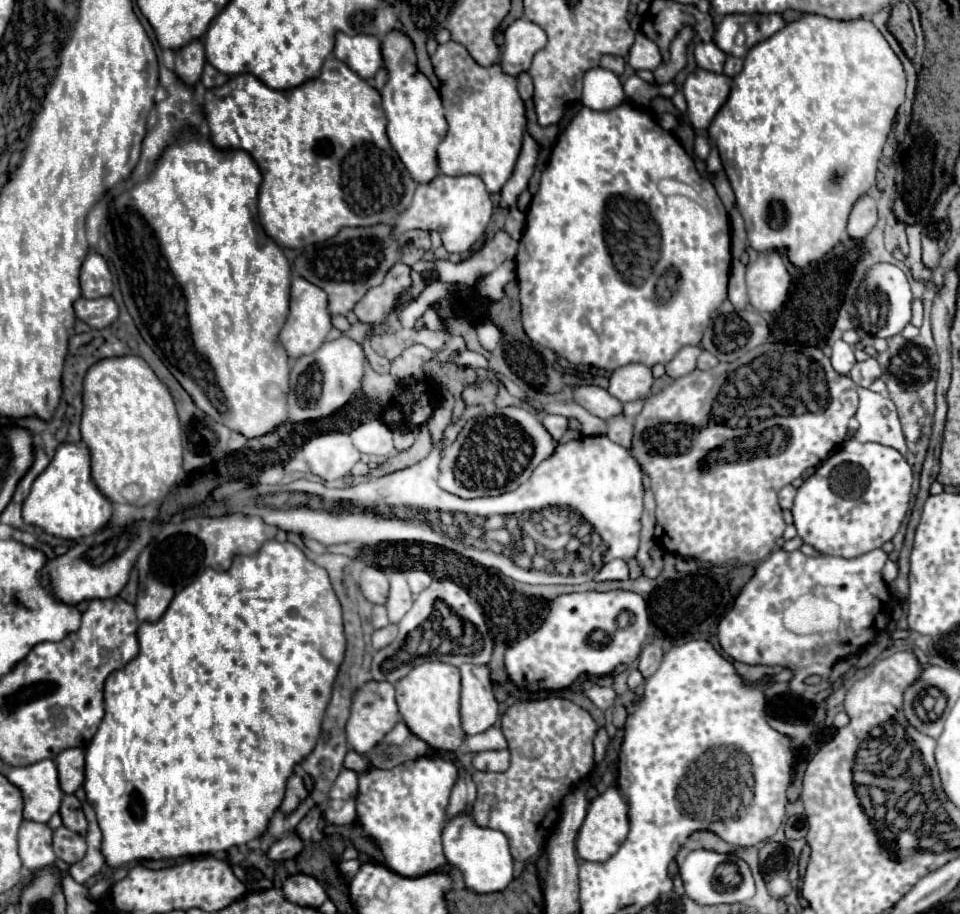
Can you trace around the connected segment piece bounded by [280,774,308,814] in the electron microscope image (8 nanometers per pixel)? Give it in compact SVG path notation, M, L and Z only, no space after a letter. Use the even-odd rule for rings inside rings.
M292 774L288 778L288 788L286 788L286 796L284 796L284 802L282 802L282 810L286 814L290 814L304 798L308 796L308 790L304 788L304 780L298 776L298 774Z

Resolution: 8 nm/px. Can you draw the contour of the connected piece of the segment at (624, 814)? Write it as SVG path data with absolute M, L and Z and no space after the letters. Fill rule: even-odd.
M612 786L590 802L584 824L580 826L580 832L576 838L576 852L582 860L606 862L612 854L616 854L616 850L620 848L626 836L628 836L628 804L620 796L618 788Z

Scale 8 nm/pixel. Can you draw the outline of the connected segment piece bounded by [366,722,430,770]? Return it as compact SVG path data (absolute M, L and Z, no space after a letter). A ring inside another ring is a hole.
M398 722L384 736L384 740L366 754L366 758L370 760L372 766L376 766L380 770L390 770L402 762L420 758L428 752L430 752L430 746L424 744L422 740L418 740L416 736L412 736L404 722Z

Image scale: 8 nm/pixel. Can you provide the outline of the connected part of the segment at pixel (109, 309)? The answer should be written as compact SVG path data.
M110 296L96 300L78 298L74 302L74 312L76 318L86 322L90 328L106 328L118 318L118 306Z

